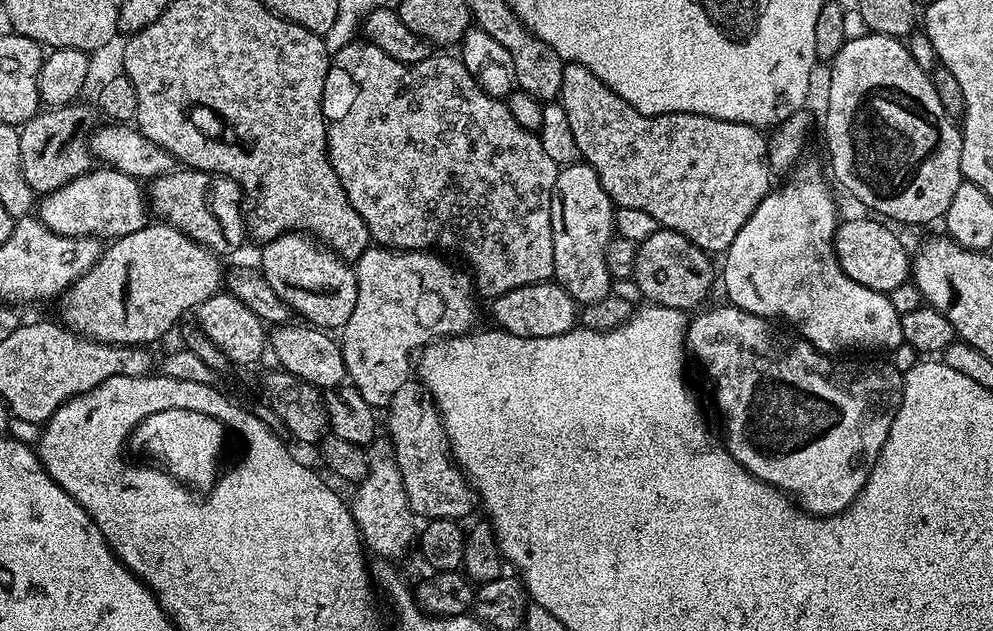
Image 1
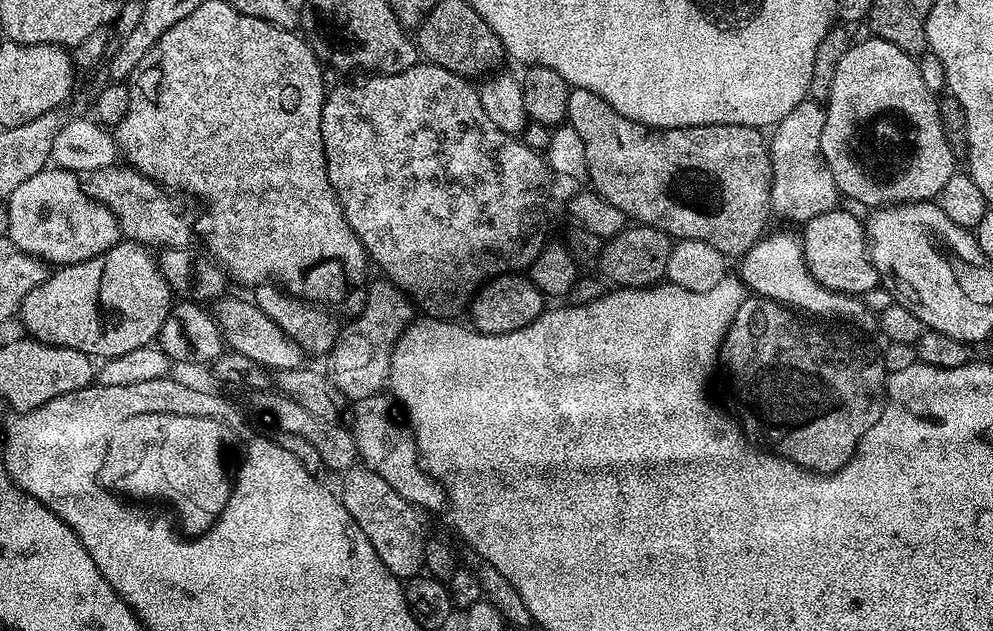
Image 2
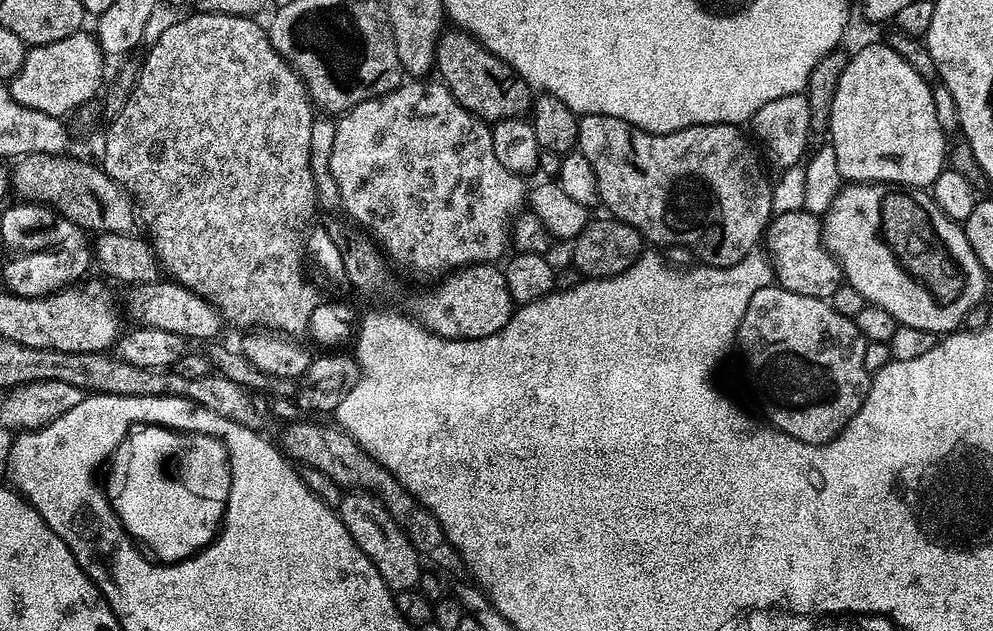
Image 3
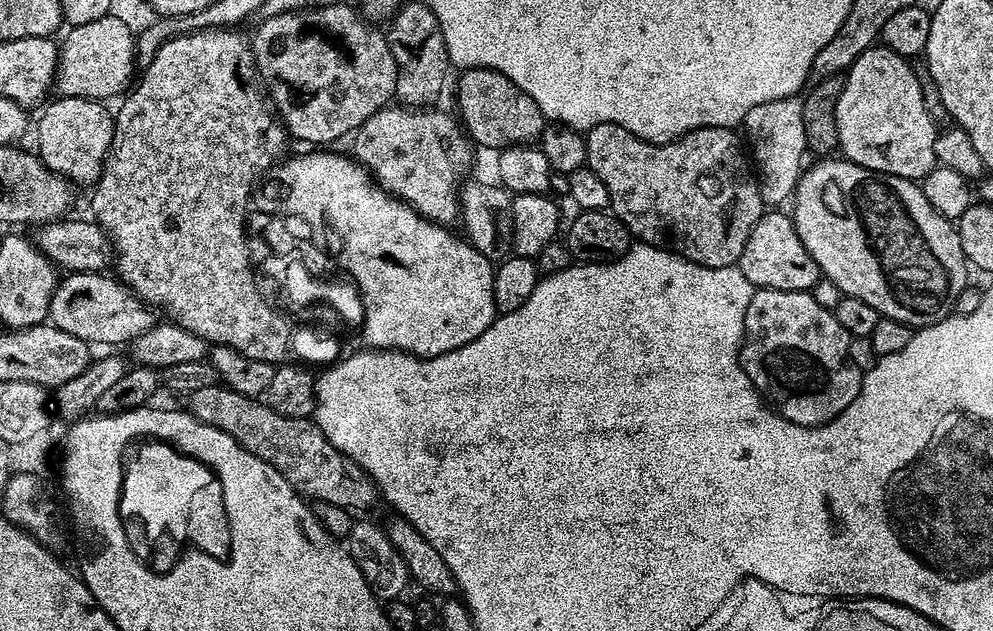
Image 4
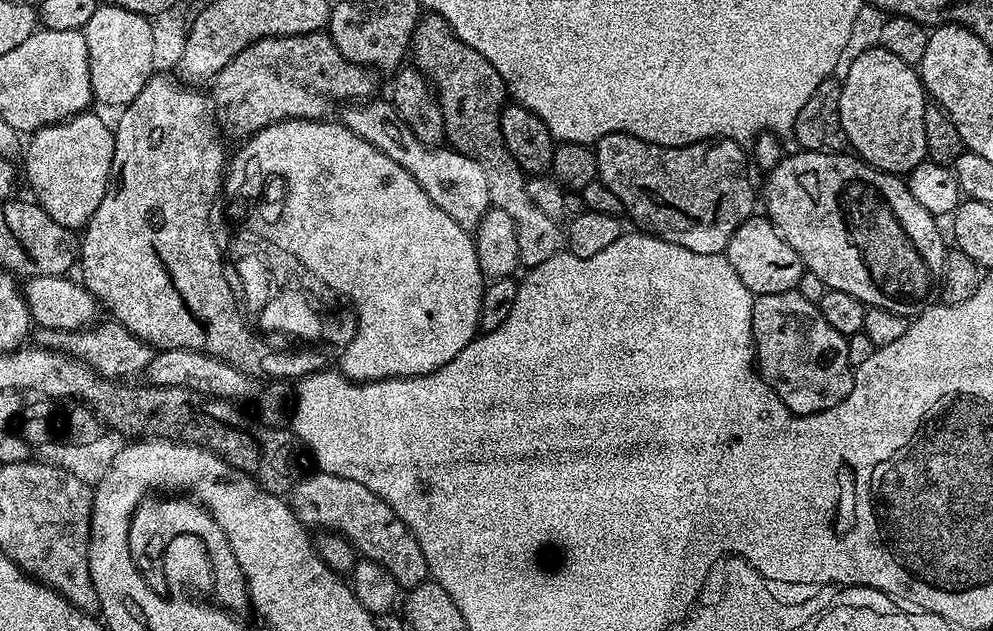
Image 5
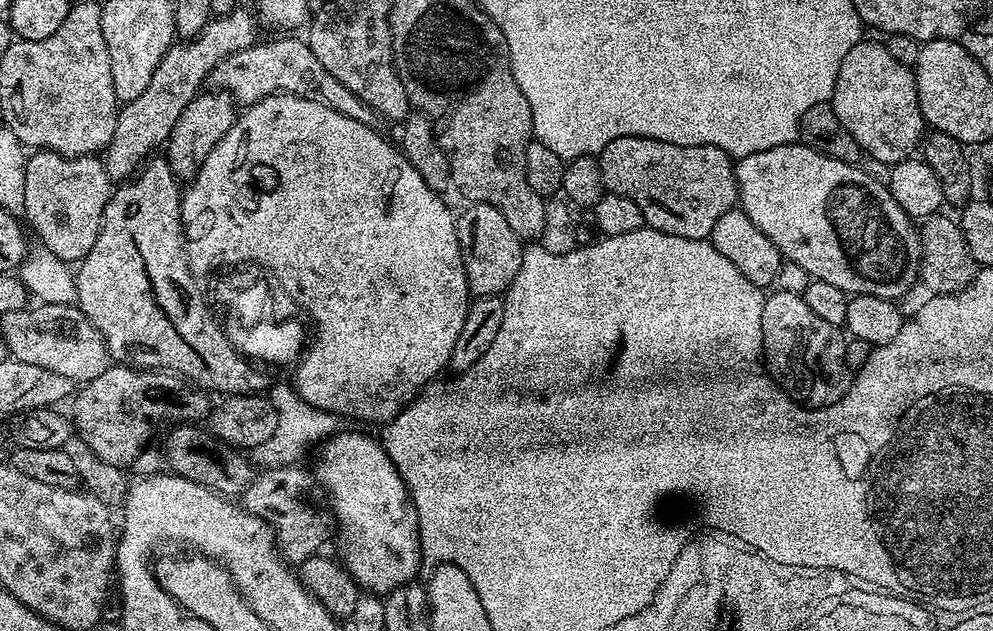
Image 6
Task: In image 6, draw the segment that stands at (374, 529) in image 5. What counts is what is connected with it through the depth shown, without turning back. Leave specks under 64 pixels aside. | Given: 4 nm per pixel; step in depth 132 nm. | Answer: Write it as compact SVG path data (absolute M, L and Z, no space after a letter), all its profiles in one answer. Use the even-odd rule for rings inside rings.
M268 466L265 472L253 475L242 493L242 506L250 514L262 518L276 534L276 547L289 565L299 566L321 551L328 540L330 520L308 501L310 476L300 466Z

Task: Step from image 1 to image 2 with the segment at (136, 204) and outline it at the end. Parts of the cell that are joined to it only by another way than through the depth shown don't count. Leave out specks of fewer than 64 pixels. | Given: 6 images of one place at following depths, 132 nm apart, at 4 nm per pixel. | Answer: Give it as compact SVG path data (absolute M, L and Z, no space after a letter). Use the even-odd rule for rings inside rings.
M46 166L34 174L34 178L26 178L6 201L7 239L12 240L18 250L52 266L86 262L120 243L118 218L114 218L105 204L95 200L80 180L77 173L55 166Z

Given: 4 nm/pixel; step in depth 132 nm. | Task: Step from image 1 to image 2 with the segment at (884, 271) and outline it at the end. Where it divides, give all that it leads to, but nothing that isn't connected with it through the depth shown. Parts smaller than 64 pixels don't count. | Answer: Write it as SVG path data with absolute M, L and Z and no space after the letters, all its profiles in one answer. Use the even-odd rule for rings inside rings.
M837 206L802 224L804 257L810 274L819 284L835 292L860 298L866 290L877 288L881 278L868 252L865 225L854 213L843 212L842 208Z

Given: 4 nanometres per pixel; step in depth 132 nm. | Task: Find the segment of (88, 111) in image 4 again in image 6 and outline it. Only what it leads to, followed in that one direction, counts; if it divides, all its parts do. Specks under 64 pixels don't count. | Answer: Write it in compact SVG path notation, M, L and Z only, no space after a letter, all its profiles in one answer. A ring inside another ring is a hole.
M36 150L25 159L24 169L24 216L36 231L35 239L59 260L83 260L86 254L90 254L90 246L98 242L100 227L104 225L104 208L114 191L114 182L104 169L103 159L96 154L63 156L57 152Z

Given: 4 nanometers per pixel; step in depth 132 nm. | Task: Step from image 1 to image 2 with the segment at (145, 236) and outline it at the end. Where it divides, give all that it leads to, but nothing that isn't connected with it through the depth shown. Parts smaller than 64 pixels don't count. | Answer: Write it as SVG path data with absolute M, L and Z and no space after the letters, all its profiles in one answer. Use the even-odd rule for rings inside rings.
M124 238L110 250L86 262L57 267L47 280L30 290L30 294L26 294L20 303L18 320L24 323L28 331L25 333L43 344L73 348L93 358L121 356L130 350L138 350L138 346L153 343L159 337L163 323L174 305L174 291L163 277L157 257L151 254L145 245Z

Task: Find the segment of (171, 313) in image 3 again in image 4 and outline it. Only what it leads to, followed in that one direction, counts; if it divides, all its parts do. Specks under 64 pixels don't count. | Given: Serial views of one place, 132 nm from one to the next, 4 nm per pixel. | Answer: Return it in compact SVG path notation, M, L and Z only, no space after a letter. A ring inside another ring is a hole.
M68 272L59 281L48 307L48 320L58 330L74 334L74 338L89 345L124 344L131 345L154 323L153 309L145 304L135 292L121 284L115 275L106 276L98 272Z

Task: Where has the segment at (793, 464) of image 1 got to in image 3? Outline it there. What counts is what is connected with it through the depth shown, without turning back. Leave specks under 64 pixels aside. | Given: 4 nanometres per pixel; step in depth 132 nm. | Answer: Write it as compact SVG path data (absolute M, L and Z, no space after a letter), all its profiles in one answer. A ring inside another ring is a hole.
M779 286L758 290L754 298L750 298L738 333L738 352L740 348L740 356L744 359L744 380L753 402L760 407L759 415L771 427L807 444L830 443L868 397L870 374L863 365L868 344L855 319L838 314L829 301L794 294Z

